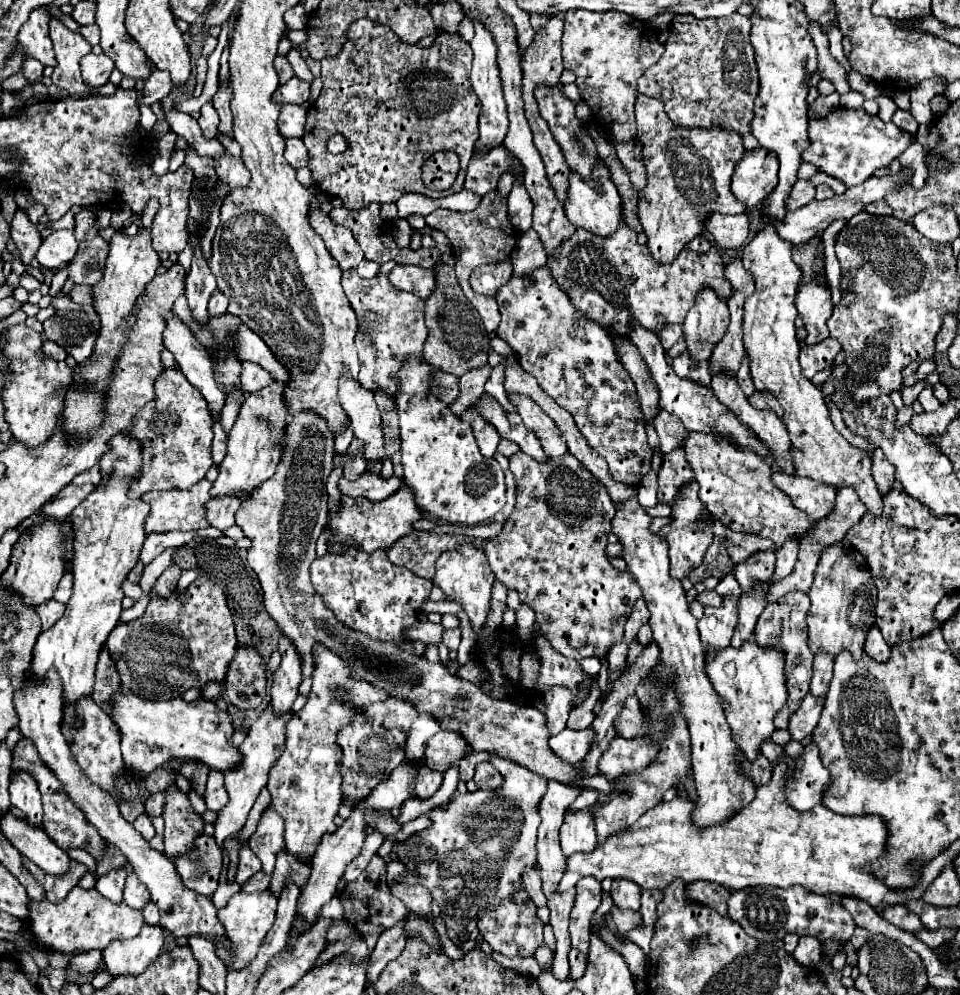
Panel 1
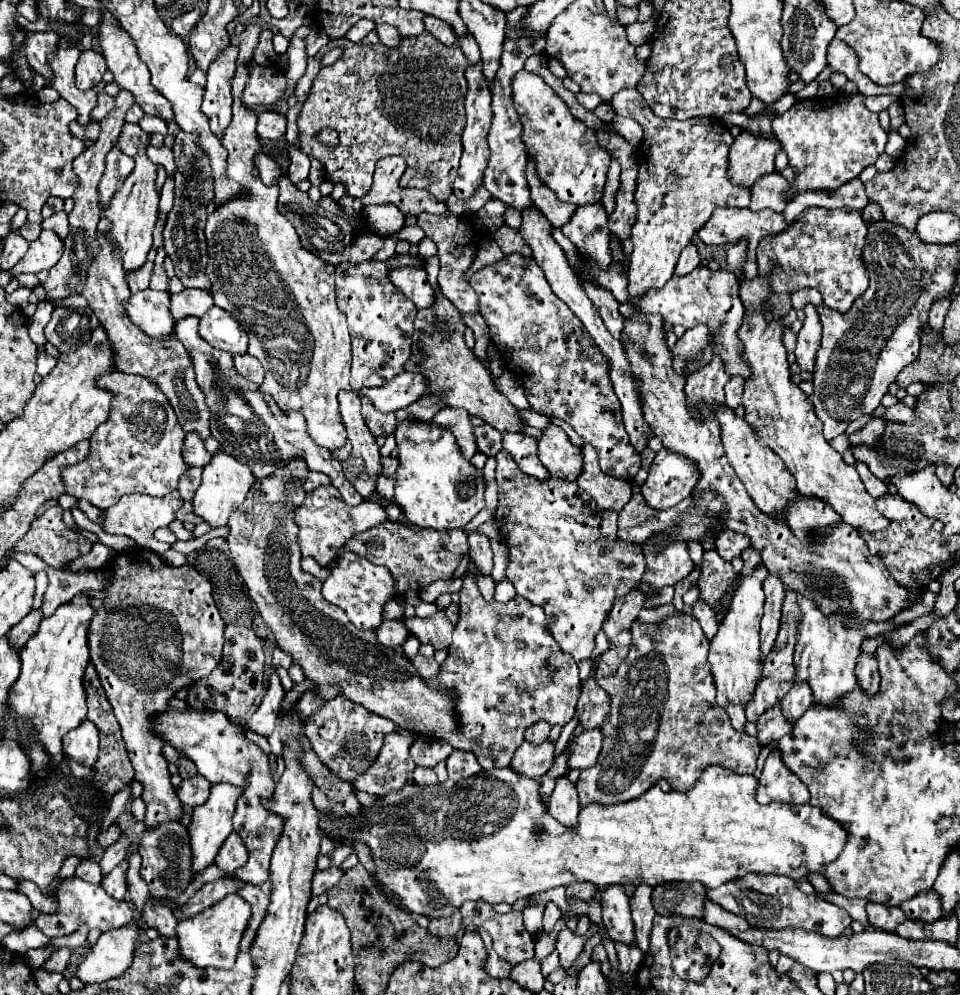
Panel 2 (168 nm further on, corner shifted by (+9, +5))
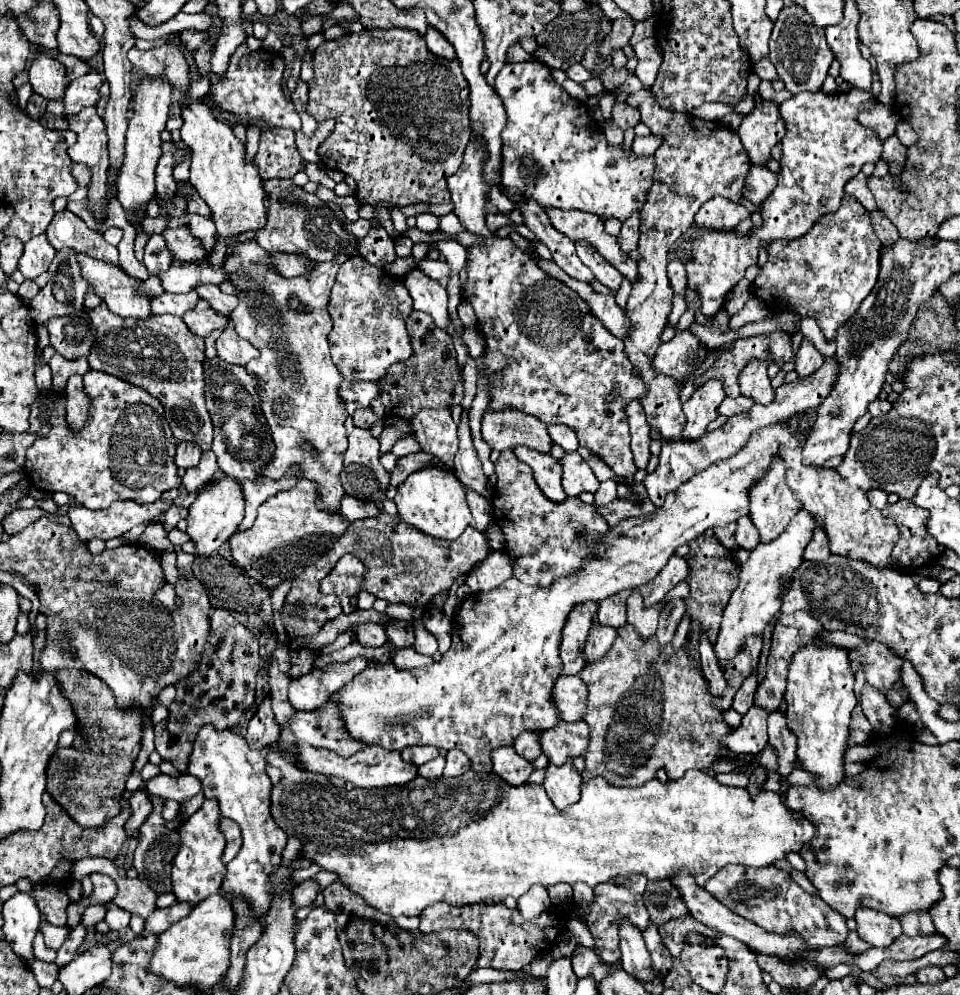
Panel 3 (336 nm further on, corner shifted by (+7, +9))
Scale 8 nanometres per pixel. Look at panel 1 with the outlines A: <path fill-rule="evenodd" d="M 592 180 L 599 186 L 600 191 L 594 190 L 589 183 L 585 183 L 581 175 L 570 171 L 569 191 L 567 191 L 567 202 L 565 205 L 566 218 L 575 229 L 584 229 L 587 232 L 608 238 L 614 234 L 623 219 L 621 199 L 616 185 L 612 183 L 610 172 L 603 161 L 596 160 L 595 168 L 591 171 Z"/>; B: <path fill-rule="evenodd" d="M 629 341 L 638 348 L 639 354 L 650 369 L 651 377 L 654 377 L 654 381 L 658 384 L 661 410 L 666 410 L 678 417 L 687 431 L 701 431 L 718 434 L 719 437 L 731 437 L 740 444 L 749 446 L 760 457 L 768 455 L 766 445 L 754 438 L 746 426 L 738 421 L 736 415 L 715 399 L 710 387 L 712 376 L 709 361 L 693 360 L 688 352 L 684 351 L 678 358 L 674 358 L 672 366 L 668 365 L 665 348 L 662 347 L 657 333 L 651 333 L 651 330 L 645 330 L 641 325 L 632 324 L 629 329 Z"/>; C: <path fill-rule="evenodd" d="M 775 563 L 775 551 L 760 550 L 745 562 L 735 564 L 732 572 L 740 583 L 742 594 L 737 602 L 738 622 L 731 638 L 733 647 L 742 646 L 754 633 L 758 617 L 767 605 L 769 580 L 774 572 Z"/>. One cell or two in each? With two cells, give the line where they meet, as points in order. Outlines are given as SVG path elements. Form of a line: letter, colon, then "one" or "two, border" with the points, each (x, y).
A: one
B: two, border (671, 366), (678, 375), (696, 381), (710, 389)
C: two, border (768, 583), (765, 581), (757, 583), (749, 594), (742, 593)

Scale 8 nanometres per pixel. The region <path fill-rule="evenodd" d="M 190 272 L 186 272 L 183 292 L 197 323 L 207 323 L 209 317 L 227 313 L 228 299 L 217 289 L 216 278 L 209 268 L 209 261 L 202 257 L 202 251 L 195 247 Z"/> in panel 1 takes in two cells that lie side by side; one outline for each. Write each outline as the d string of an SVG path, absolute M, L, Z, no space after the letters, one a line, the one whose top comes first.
M195 247L190 272L186 272L183 292L197 323L205 324L209 319L207 304L217 289L216 278L209 268L209 261L202 257L202 251Z
M214 290L207 304L209 317L217 317L218 315L227 313L228 303L228 299L220 290Z

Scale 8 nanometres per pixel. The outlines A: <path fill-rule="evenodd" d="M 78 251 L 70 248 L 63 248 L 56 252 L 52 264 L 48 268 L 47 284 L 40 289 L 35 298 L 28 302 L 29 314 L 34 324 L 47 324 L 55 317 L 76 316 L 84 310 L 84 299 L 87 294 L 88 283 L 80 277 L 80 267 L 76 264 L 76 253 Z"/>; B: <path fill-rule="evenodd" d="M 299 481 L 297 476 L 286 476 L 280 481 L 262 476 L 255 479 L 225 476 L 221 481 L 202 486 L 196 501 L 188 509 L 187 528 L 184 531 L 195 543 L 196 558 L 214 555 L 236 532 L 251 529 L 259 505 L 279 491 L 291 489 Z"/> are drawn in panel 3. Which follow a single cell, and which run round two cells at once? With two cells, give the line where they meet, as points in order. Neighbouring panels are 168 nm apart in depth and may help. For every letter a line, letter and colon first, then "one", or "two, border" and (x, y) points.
A: one
B: two, border (236, 479), (235, 481), (240, 488), (244, 503), (244, 514), (237, 528), (238, 530)

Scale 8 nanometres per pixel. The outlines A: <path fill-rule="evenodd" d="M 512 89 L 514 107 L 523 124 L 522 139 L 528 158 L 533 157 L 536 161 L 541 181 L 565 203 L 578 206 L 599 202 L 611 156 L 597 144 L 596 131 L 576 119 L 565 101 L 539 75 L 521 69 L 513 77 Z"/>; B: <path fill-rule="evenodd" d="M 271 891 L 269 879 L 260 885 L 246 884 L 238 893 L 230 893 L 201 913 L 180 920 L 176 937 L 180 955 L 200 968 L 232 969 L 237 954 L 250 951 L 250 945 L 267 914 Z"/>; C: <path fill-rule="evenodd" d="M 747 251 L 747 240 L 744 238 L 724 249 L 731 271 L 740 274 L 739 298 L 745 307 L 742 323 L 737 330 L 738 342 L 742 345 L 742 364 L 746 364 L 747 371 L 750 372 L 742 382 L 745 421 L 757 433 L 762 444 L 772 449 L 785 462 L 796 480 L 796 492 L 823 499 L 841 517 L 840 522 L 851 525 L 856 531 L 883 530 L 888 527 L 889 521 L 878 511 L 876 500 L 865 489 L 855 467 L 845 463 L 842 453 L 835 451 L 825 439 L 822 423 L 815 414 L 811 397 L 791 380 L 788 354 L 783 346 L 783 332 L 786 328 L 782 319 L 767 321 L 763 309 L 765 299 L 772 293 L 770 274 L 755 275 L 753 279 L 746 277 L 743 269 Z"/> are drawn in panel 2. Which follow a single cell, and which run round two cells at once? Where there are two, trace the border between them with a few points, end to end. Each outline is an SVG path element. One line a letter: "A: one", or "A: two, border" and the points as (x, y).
A: one
B: two, border (237, 894), (250, 904), (251, 909), (248, 925), (240, 939), (240, 951)
C: one

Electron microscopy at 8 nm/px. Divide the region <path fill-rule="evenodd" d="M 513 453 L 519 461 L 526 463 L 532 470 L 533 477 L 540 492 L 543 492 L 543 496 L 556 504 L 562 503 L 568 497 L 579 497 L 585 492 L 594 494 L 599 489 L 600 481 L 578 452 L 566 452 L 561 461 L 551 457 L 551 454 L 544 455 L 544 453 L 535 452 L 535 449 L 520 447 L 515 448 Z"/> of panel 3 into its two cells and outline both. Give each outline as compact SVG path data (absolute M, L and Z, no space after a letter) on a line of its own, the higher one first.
M520 447L515 448L513 453L532 470L536 484L547 500L560 504L568 499L562 486L563 470L560 461L551 457L551 454L535 452L535 449Z
M566 452L560 462L563 470L562 486L568 497L597 492L600 481L578 452Z

